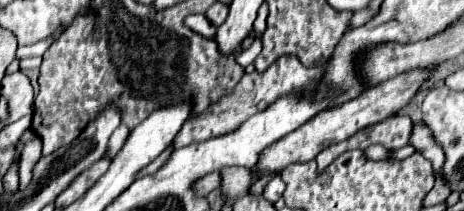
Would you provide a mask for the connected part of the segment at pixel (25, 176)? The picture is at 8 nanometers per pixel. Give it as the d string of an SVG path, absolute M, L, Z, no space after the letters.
M36 136L35 139L27 143L23 149L19 167L19 189L25 190L32 179L32 170L34 164L42 155L42 142Z

